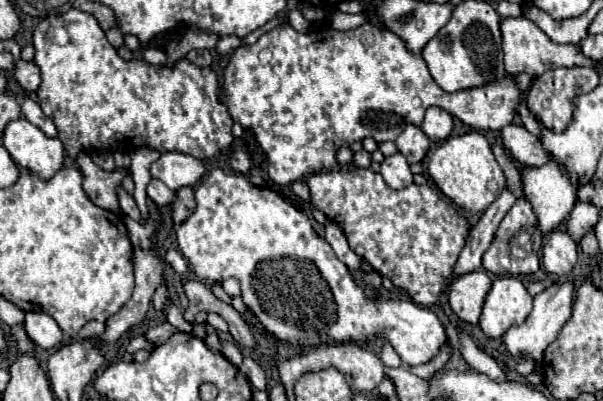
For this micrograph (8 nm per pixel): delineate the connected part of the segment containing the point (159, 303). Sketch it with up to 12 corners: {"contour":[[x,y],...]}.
{"contour":[[166,285],[156,289],[152,297],[156,311],[164,311],[168,303]]}

